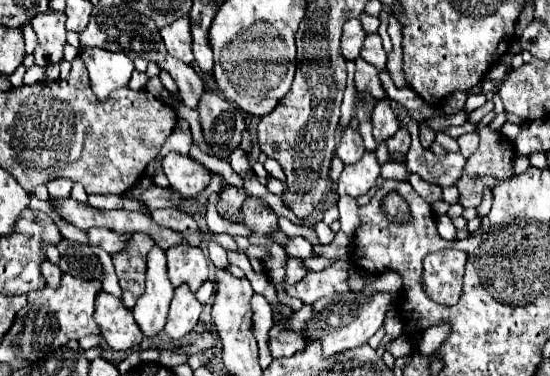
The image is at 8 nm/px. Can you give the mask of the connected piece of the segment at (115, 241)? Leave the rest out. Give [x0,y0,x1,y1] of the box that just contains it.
[85,227,129,253]

